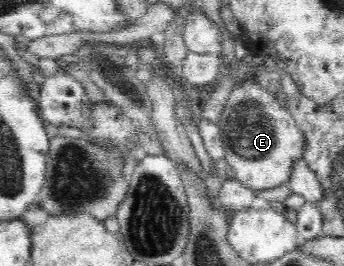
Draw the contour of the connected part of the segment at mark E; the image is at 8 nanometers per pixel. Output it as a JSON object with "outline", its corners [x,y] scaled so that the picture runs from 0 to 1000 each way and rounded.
{"outline":[[[712,293],[689,312],[666,350],[657,406],[642,436],[622,455],[634,474],[654,568],[651,598],[680,647],[677,665],[733,711],[785,711],[808,692],[831,692],[855,605],[872,602],[887,541],[884,504],[858,474],[846,425],[834,417],[811,361],[782,350],[735,293]]]}

